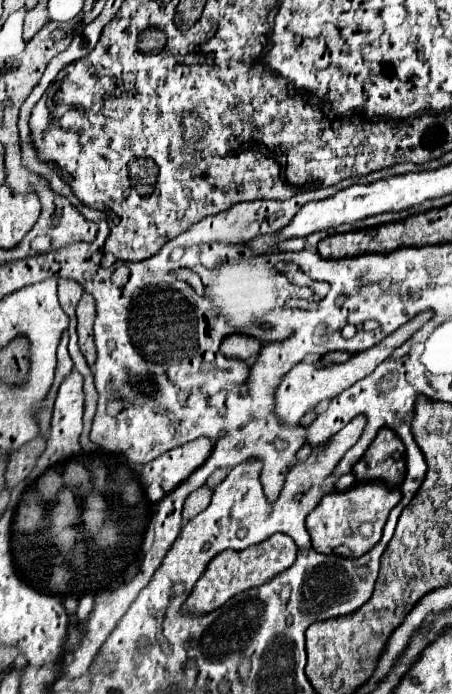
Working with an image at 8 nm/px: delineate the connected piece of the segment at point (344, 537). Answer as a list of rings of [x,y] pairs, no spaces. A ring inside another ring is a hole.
[[[357,484],[355,488],[349,488],[349,490],[343,490],[343,492],[325,494],[305,520],[313,548],[317,548],[317,552],[321,552],[321,554],[333,554],[335,548],[345,546],[345,548],[349,548],[351,558],[363,556],[381,538],[385,520],[387,520],[391,508],[399,500],[401,500],[399,488],[393,488],[393,492],[389,492],[387,488],[381,488],[381,484]],[[365,520],[373,522],[371,538],[361,538],[361,536],[355,534],[355,526],[359,526]]]

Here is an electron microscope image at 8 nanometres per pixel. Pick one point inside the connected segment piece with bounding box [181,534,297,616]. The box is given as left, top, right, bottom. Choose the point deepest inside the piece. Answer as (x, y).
(232, 571)

